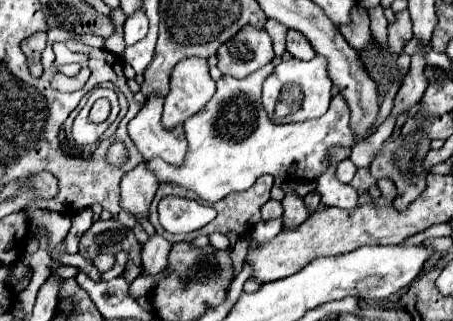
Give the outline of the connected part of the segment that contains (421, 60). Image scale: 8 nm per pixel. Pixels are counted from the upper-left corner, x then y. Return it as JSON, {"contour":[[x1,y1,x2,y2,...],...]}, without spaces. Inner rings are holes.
{"contour":[[417,51,413,57,411,57,411,67,409,67,409,73,403,77,403,83,401,83,401,89,395,97,395,105,393,105,393,113,391,115,399,115,403,111,409,111,425,93,425,87,427,87,427,77,425,77,425,67,427,67,427,61,425,61,425,51]]}

